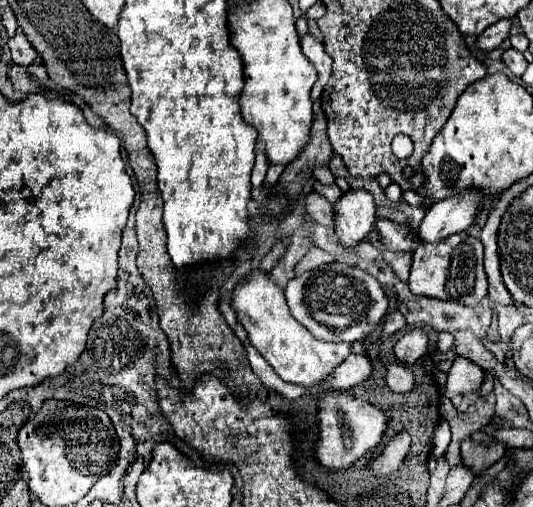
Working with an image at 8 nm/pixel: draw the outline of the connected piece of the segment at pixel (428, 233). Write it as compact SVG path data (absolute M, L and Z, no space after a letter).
M465 194L465 198L445 198L427 210L427 214L419 226L419 238L429 244L441 242L451 234L467 230L473 224L473 214L477 214L477 198L469 198L469 194Z

